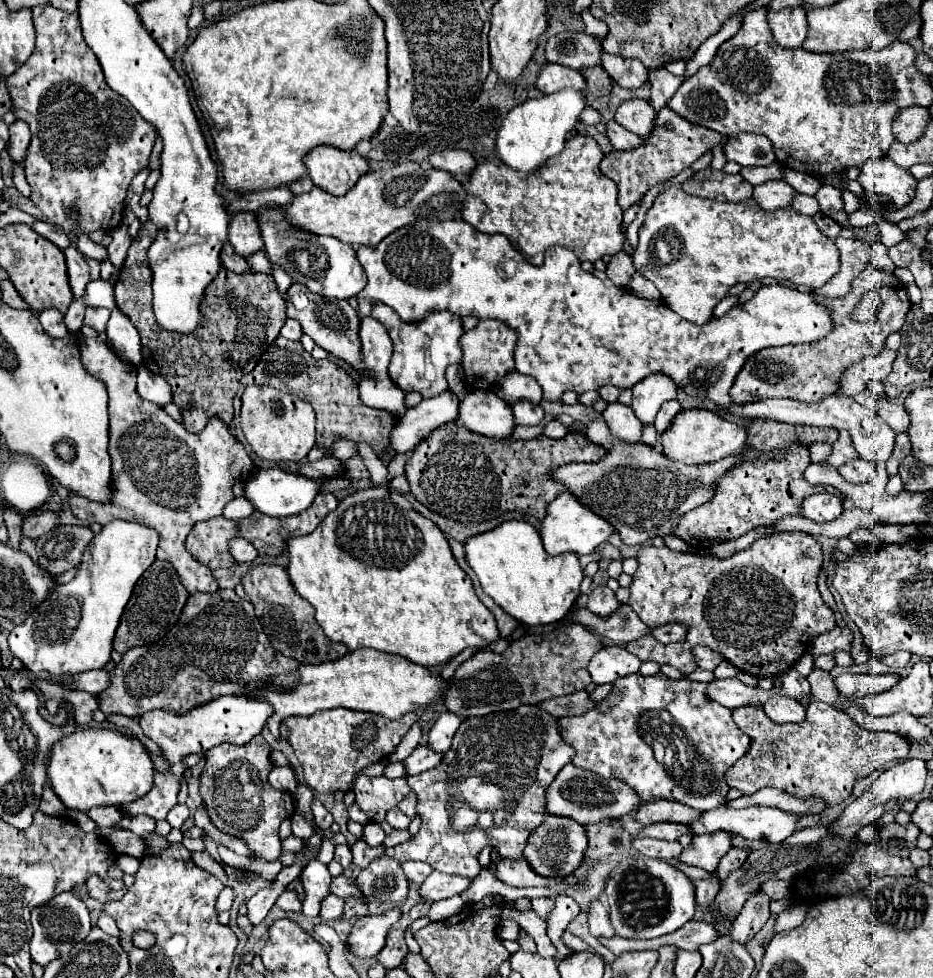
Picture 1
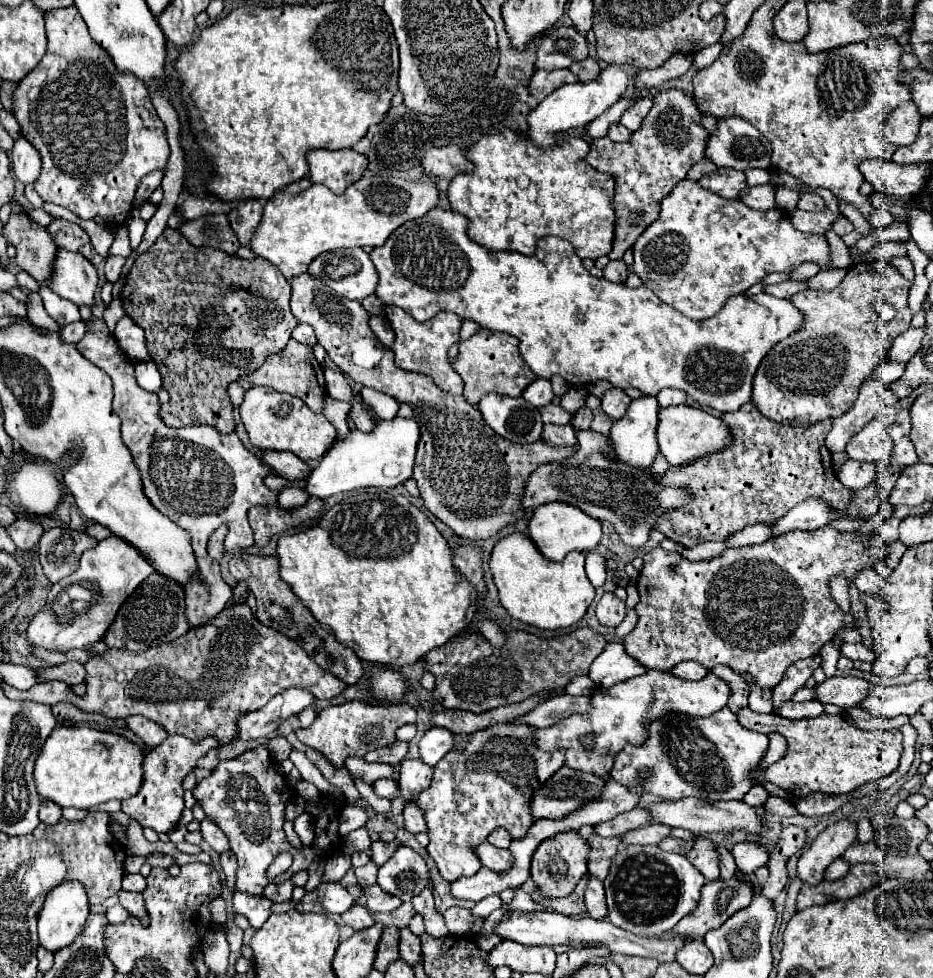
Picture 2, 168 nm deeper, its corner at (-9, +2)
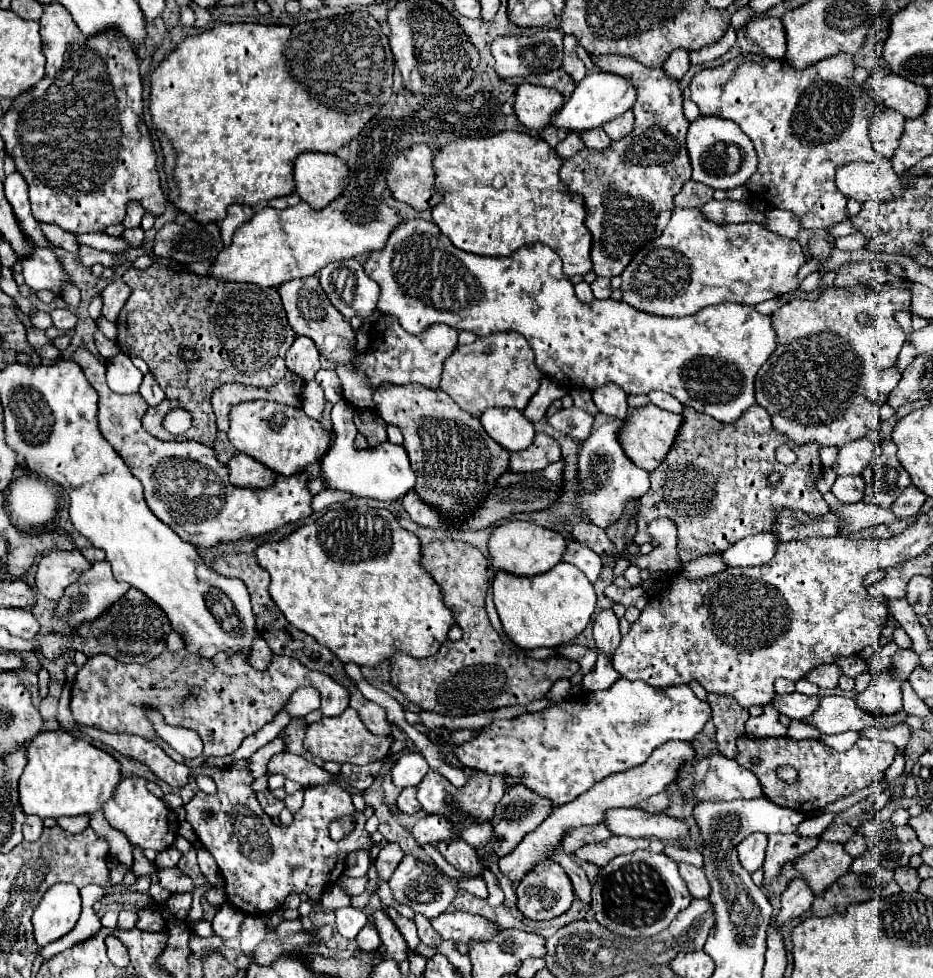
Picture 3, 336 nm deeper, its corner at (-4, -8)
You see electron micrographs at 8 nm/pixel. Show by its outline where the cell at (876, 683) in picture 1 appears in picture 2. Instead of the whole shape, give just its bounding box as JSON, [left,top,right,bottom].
[816,677,874,709]

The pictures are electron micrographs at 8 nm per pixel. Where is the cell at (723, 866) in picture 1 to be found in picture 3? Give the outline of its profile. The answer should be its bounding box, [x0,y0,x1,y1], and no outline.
[737,833,767,873]

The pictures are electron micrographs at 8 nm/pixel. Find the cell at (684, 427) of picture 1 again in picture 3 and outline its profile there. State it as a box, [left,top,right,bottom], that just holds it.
[619,403,681,471]

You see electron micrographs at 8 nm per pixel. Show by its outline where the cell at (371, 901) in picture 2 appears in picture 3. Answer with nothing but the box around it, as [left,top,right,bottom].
[385,909,421,951]

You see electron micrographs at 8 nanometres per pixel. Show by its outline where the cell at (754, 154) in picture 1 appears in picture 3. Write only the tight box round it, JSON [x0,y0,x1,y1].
[687,115,757,189]

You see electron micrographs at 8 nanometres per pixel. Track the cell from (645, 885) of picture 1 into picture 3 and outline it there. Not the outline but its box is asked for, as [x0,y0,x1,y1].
[591,849,691,937]

